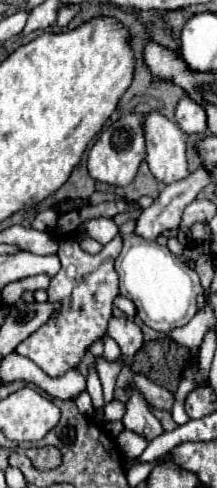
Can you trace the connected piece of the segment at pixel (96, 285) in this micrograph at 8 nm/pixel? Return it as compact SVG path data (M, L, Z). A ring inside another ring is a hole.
M115 236L103 250L95 256L89 256L81 250L77 240L60 238L57 255L61 258L61 270L51 278L49 286L49 300L59 300L61 312L57 312L45 326L41 326L35 334L23 340L17 346L21 356L31 358L47 376L59 378L67 370L77 368L85 350L105 336L107 322L113 310L113 298L119 294L119 280L113 268L115 256L121 250L121 236Z

